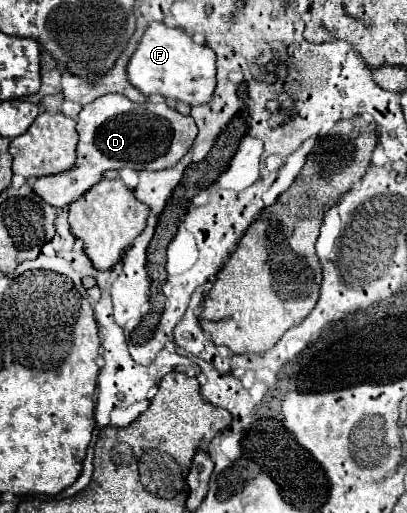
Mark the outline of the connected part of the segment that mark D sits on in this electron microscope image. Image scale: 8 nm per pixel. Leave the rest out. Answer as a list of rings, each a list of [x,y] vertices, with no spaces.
[[[106,94],[82,108],[82,112],[78,114],[76,132],[80,136],[78,148],[76,148],[78,150],[76,164],[66,172],[42,176],[34,184],[34,192],[42,200],[46,200],[48,204],[52,204],[56,208],[66,208],[72,202],[76,202],[78,198],[82,198],[96,182],[100,182],[104,178],[106,170],[120,170],[120,168],[166,170],[166,168],[172,168],[190,150],[190,146],[198,134],[198,128],[196,128],[192,116],[182,116],[180,112],[172,110],[168,104],[148,104],[148,102],[136,104],[136,102],[130,102],[122,94]]]

